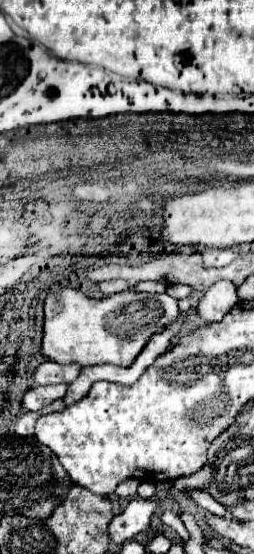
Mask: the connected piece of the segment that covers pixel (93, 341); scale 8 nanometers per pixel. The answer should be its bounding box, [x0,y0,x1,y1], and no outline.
[42,287,178,367]

